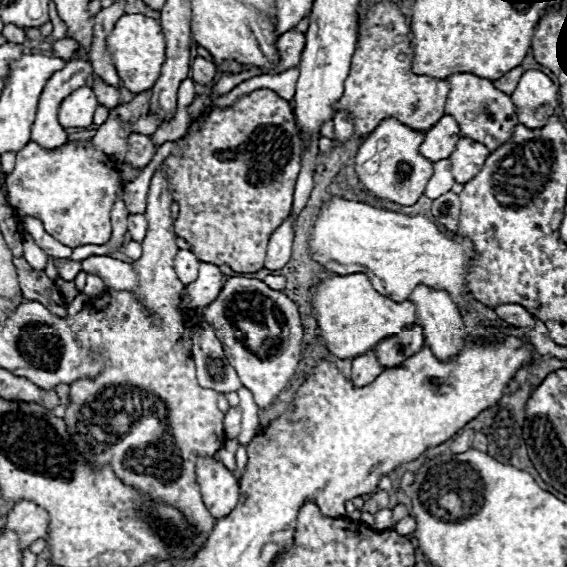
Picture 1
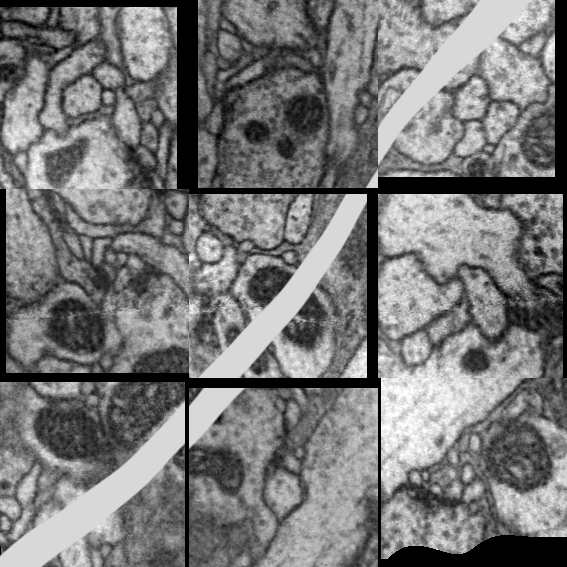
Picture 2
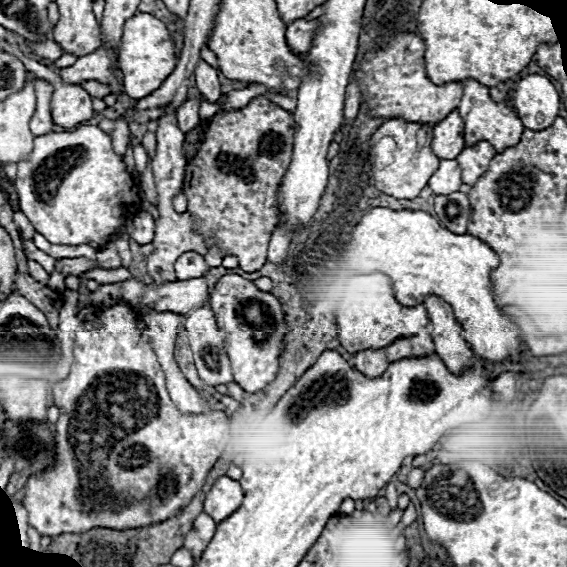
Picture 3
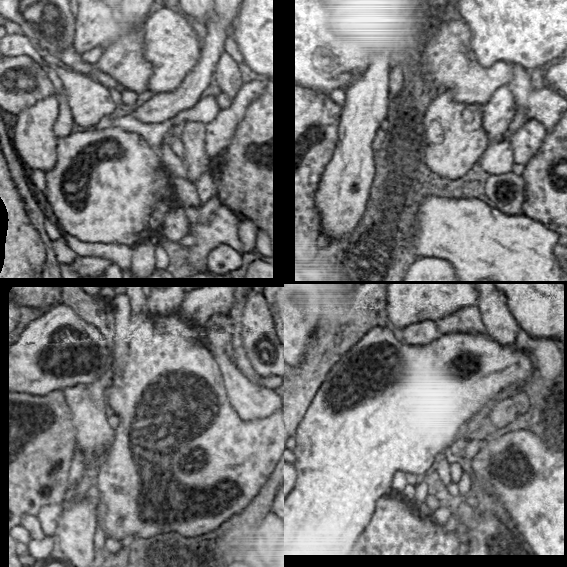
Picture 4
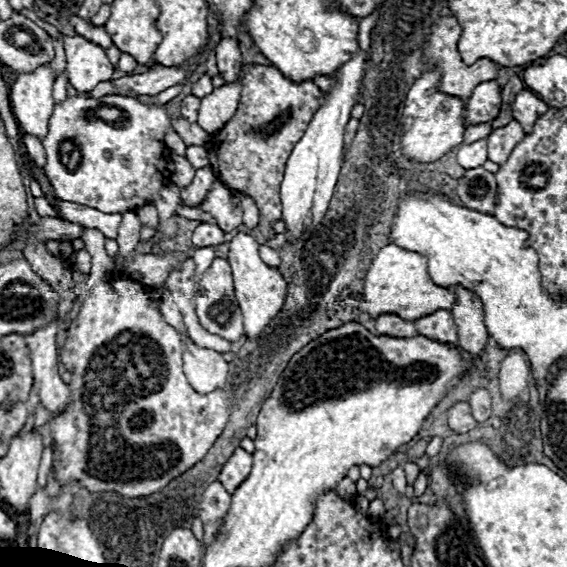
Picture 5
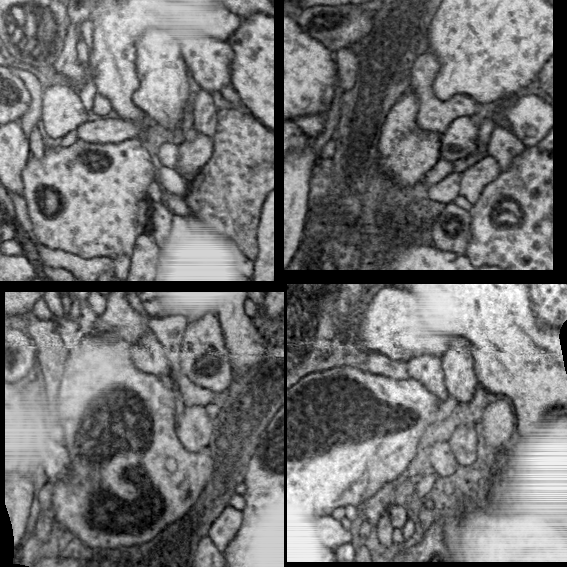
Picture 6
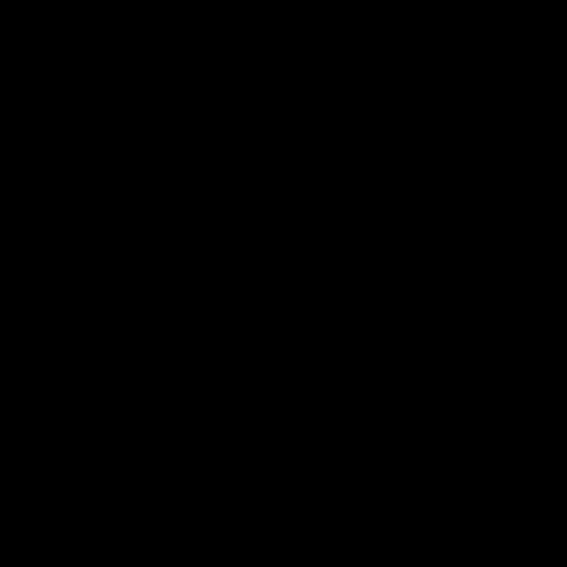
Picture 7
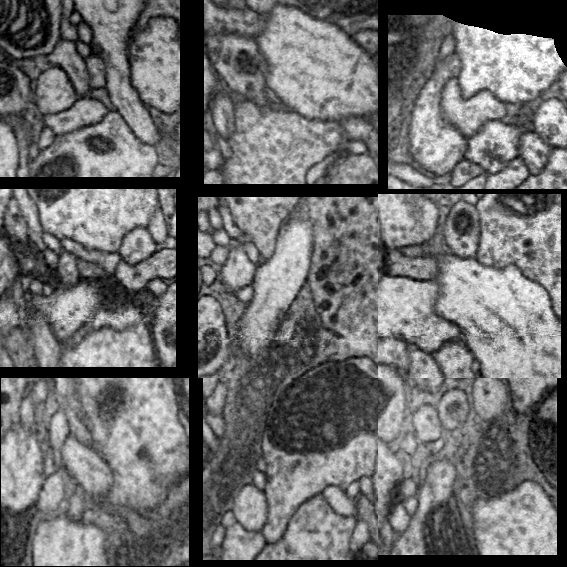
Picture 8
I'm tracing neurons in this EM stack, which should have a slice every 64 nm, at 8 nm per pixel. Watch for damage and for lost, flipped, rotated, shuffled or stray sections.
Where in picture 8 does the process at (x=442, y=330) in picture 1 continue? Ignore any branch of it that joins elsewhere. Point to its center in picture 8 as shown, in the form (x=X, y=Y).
(x=456, y=362)

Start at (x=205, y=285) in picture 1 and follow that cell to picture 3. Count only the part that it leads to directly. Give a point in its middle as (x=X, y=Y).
(x=185, y=297)

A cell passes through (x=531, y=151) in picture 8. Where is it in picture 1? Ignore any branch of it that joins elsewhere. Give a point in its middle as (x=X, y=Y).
(x=485, y=114)

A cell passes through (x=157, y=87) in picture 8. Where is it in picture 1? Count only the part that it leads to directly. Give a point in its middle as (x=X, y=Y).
(x=137, y=43)

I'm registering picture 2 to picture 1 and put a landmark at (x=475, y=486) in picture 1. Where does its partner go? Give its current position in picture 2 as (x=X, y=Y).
(x=539, y=448)

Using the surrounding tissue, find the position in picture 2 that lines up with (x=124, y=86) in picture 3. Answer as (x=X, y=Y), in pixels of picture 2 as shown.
(x=129, y=71)

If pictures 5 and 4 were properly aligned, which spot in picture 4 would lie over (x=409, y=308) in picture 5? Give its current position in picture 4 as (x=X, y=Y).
(x=439, y=308)

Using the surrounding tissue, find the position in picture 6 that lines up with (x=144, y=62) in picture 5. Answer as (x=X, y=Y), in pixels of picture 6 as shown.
(x=120, y=106)

